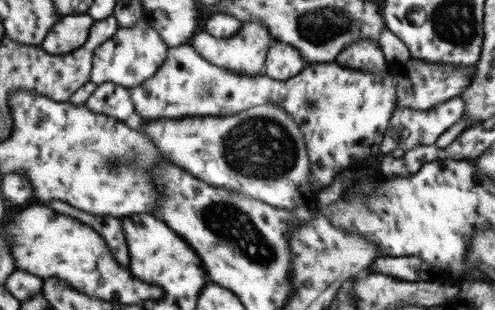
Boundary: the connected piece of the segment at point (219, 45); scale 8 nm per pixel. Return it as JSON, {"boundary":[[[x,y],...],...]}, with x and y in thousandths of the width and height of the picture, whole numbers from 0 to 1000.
{"boundary":[[[509,68],[487,74],[485,90],[465,123],[436,123],[422,116],[412,97],[400,97],[380,135],[380,145],[424,206],[497,245],[529,235],[537,171],[552,142],[554,132],[541,116],[539,90],[529,74]]]}

